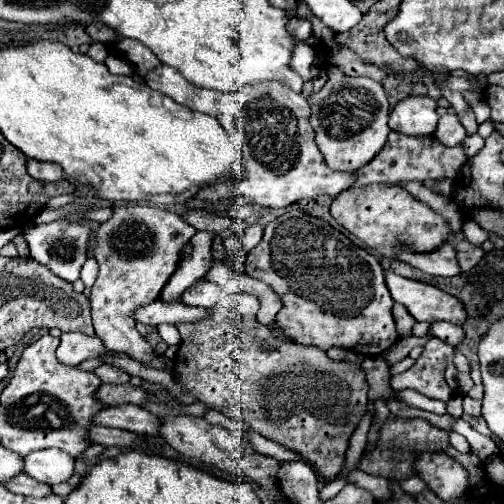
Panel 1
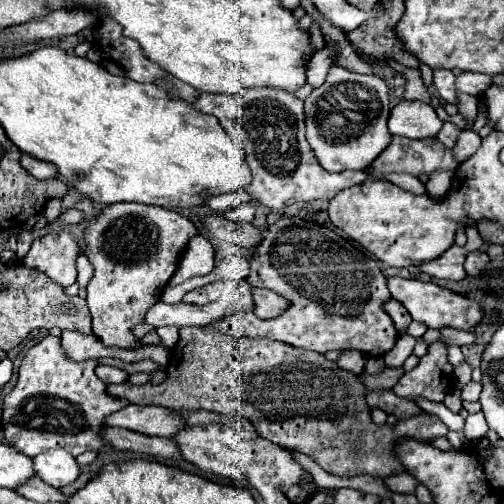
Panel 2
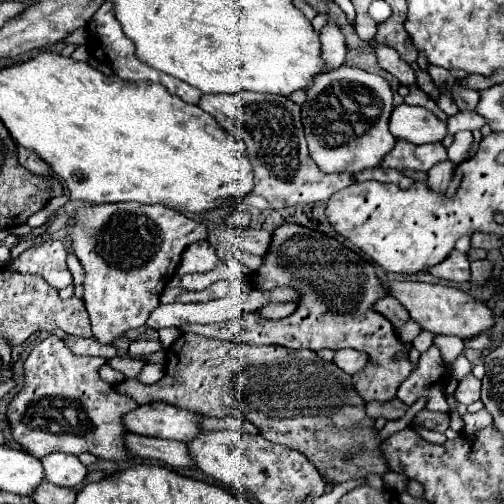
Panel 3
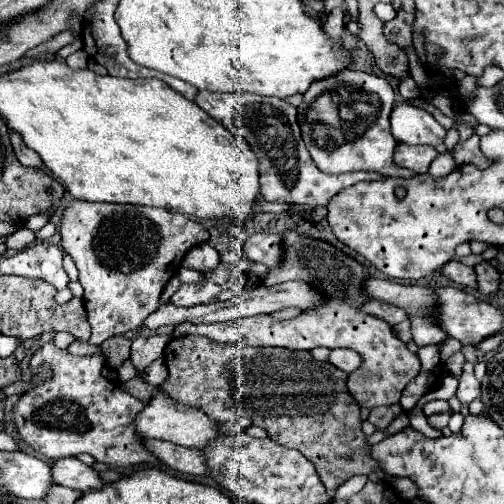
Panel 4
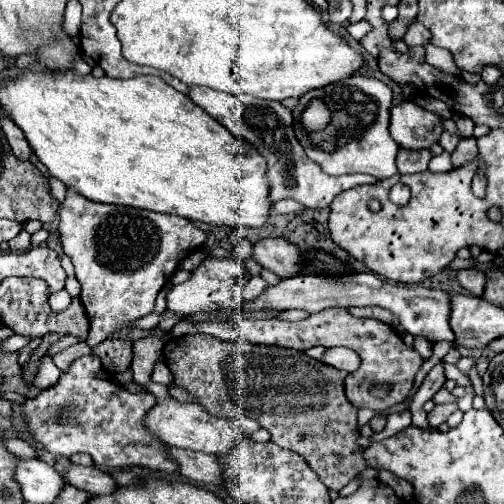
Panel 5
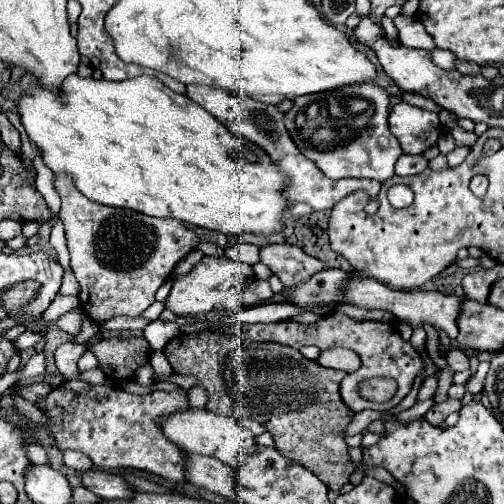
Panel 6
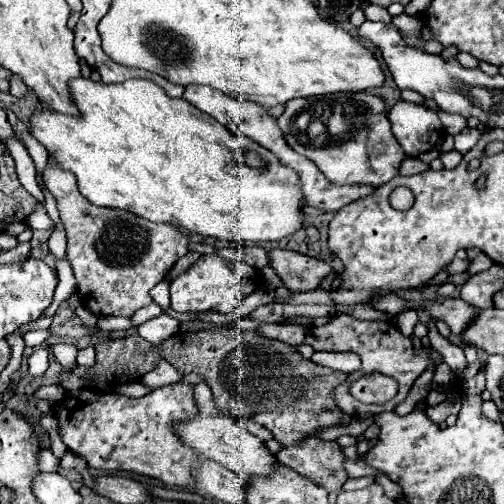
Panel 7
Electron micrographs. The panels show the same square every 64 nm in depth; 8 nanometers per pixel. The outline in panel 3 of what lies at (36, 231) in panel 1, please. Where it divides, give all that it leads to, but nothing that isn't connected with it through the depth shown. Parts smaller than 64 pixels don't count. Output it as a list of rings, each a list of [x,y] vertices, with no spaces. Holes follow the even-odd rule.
[[[38,240],[32,248],[28,248],[18,260],[12,260],[8,266],[10,270],[28,272],[28,274],[40,274],[48,284],[54,288],[66,288],[72,284],[72,274],[66,266],[68,256],[68,244],[60,240]]]

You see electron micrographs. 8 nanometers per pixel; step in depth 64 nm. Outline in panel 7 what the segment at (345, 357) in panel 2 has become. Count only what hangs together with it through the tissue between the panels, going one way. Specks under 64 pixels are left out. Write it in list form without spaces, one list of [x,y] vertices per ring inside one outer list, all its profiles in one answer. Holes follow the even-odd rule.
[[[320,352],[314,354],[312,360],[320,366],[328,366],[338,372],[356,372],[360,368],[360,358],[354,352]]]

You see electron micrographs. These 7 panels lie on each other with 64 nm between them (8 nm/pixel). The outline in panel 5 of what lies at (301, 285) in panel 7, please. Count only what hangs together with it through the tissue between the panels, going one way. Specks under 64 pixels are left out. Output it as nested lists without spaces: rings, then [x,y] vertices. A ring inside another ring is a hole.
[[[262,238],[252,244],[252,260],[272,270],[280,278],[292,278],[300,274],[304,258],[300,250],[284,238]]]

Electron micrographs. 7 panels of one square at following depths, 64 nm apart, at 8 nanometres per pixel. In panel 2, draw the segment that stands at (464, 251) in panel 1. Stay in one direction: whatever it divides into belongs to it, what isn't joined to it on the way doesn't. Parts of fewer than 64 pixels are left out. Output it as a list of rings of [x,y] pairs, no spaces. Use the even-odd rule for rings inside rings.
[[[474,250],[474,252],[470,252],[468,256],[466,256],[466,262],[464,262],[464,268],[466,268],[466,272],[468,274],[480,274],[482,270],[484,270],[484,266],[488,264],[488,254],[484,254],[484,252],[480,252],[480,250]]]

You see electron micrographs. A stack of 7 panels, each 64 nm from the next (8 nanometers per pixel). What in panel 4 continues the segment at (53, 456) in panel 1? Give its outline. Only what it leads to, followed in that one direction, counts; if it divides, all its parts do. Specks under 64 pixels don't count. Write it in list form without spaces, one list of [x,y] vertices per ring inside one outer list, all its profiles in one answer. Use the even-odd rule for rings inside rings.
[[[74,456],[66,458],[56,458],[50,464],[52,470],[52,480],[60,486],[68,486],[80,492],[88,492],[92,488],[102,488],[102,480],[98,478],[96,470],[86,466]]]

